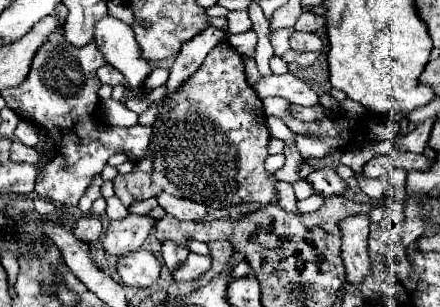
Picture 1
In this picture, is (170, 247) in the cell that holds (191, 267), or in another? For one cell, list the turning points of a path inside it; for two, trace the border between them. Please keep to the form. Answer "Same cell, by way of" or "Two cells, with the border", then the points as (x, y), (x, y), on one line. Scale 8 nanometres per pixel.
Two cells, with the border (172, 273), (174, 273), (174, 270), (180, 264), (182, 264), (184, 260), (186, 260), (189, 252)

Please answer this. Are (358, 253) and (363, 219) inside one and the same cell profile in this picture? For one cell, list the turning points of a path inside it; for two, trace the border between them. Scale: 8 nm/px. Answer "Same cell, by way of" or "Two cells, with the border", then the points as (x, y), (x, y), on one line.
Same cell, by way of (358, 236)

